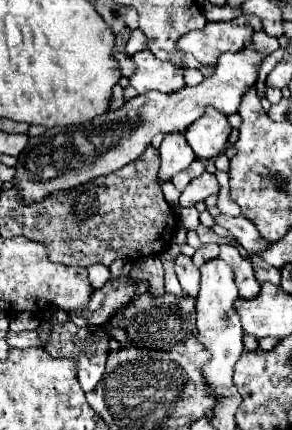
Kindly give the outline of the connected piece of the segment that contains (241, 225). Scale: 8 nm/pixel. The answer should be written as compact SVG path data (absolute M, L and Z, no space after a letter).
M217 214L215 224L227 228L247 252L261 252L261 250L265 250L269 246L269 242L261 238L257 228L245 216L233 218L233 216L227 216L227 214Z

